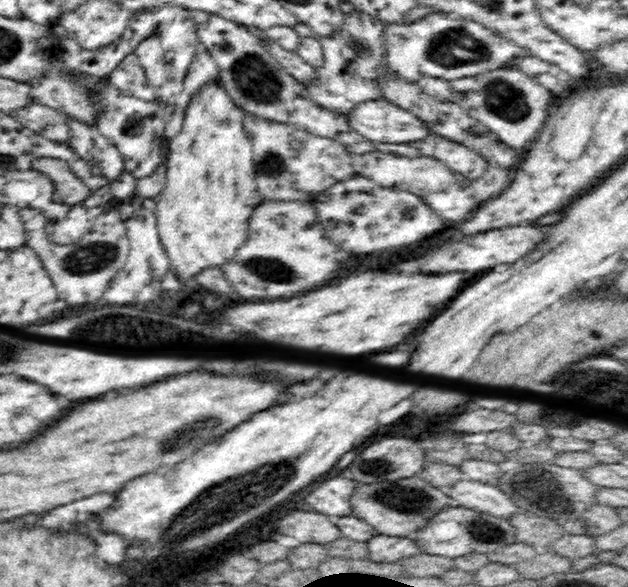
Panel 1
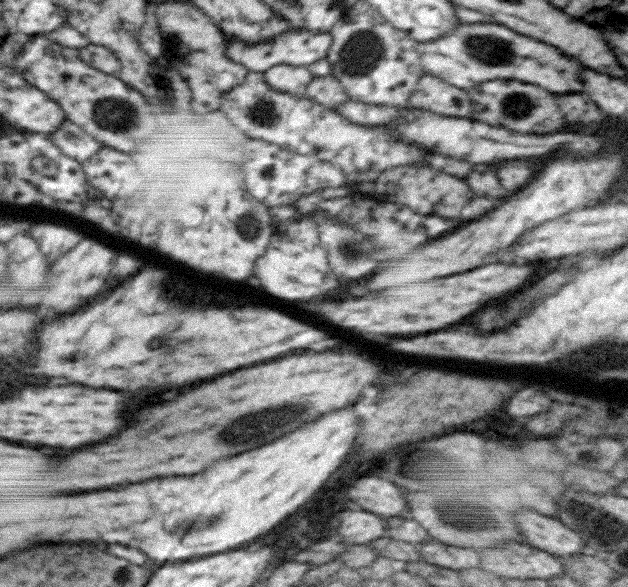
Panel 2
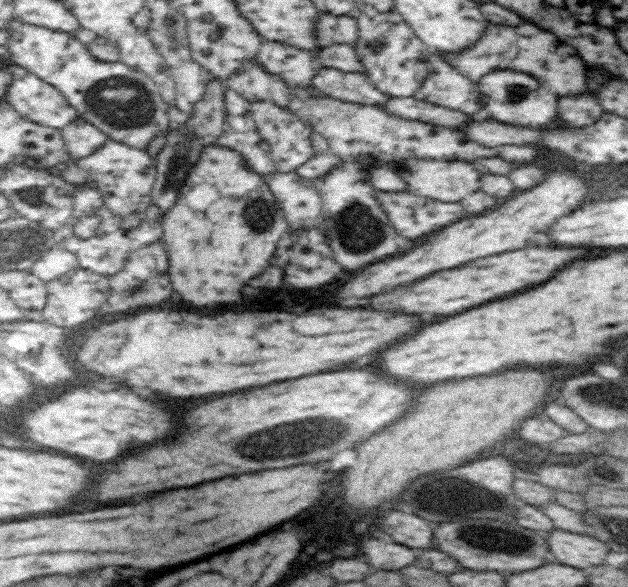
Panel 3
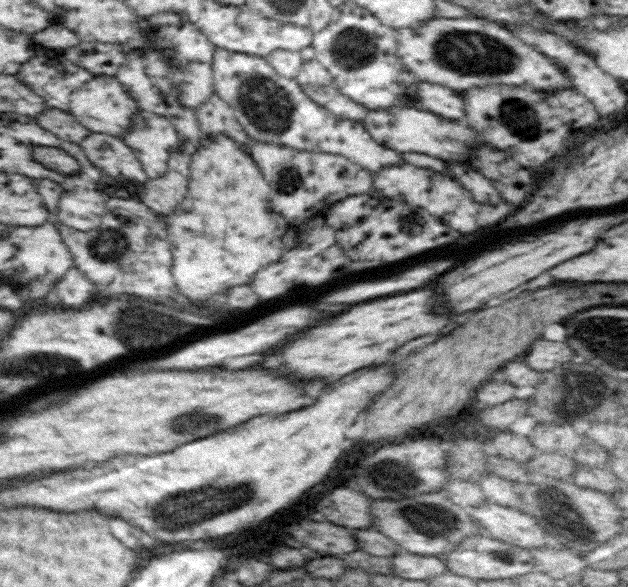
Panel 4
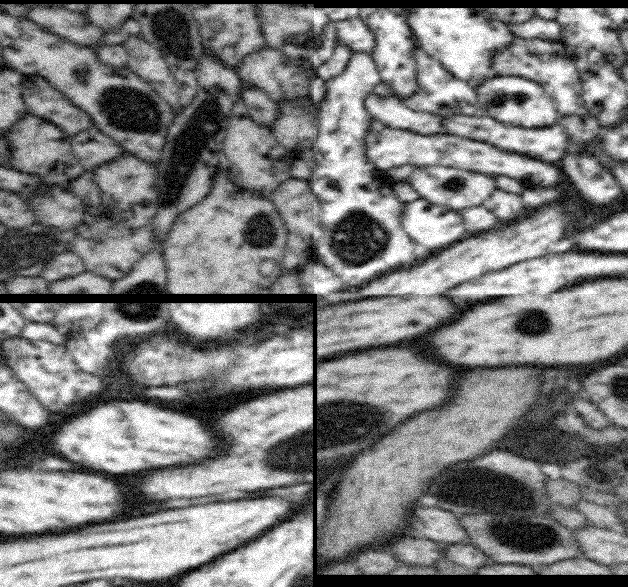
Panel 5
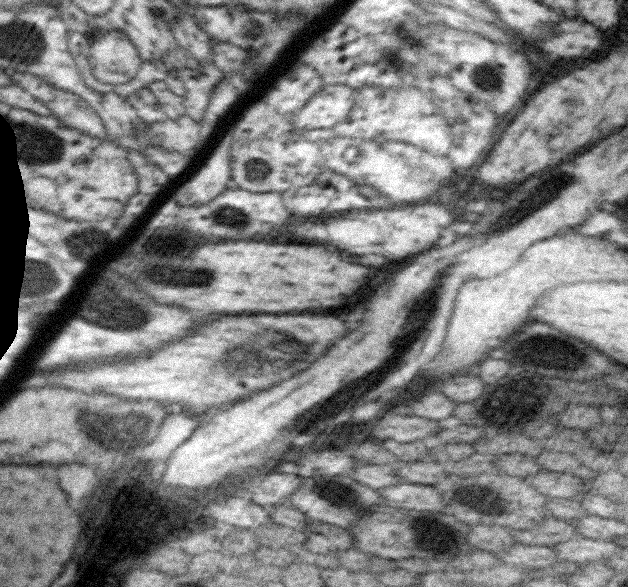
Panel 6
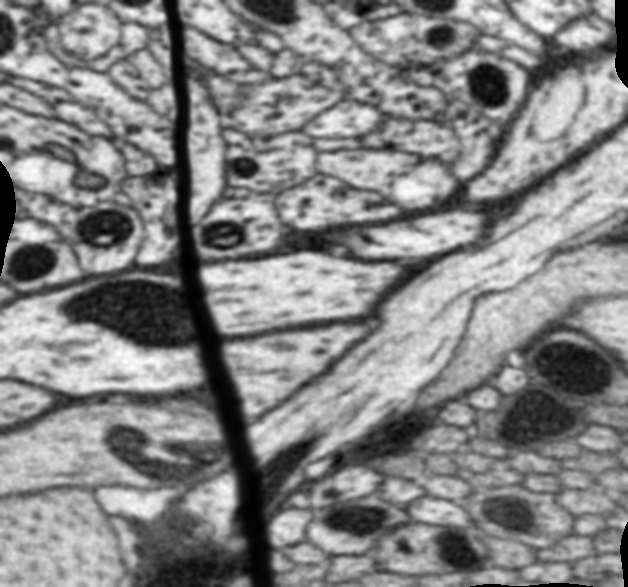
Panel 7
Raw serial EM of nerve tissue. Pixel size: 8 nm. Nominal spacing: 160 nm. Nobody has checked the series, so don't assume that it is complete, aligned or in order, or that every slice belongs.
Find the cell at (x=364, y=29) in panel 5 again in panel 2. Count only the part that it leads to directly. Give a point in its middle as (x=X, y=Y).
(x=299, y=47)

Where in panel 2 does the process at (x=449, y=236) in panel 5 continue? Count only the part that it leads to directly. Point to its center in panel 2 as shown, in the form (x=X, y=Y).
(x=389, y=225)

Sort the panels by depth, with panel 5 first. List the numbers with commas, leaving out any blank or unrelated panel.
5, 3, 2, 4, 1, 7, 6

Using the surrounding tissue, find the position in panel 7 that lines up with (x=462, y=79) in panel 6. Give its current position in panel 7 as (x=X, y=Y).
(x=464, y=86)

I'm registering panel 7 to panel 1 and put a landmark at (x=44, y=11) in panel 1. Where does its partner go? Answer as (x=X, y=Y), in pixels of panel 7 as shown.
(x=33, y=1)

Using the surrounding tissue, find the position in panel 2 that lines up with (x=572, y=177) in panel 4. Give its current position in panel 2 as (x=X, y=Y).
(x=566, y=149)

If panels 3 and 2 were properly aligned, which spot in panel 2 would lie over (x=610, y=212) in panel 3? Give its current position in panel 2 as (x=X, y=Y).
(x=614, y=220)

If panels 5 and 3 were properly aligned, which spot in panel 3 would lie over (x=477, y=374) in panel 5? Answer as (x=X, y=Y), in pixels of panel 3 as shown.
(x=474, y=387)

